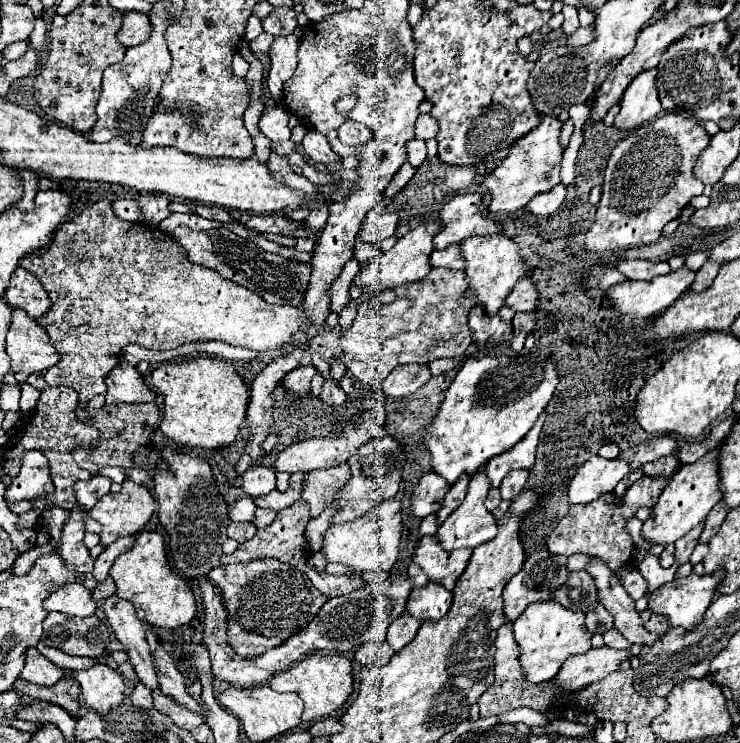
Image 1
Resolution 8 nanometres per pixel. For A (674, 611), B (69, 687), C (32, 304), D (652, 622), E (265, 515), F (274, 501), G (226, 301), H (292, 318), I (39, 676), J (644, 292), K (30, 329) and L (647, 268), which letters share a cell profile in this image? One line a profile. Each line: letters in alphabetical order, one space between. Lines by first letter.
A
B
C
D
E
F
G H
I
J
K
L

